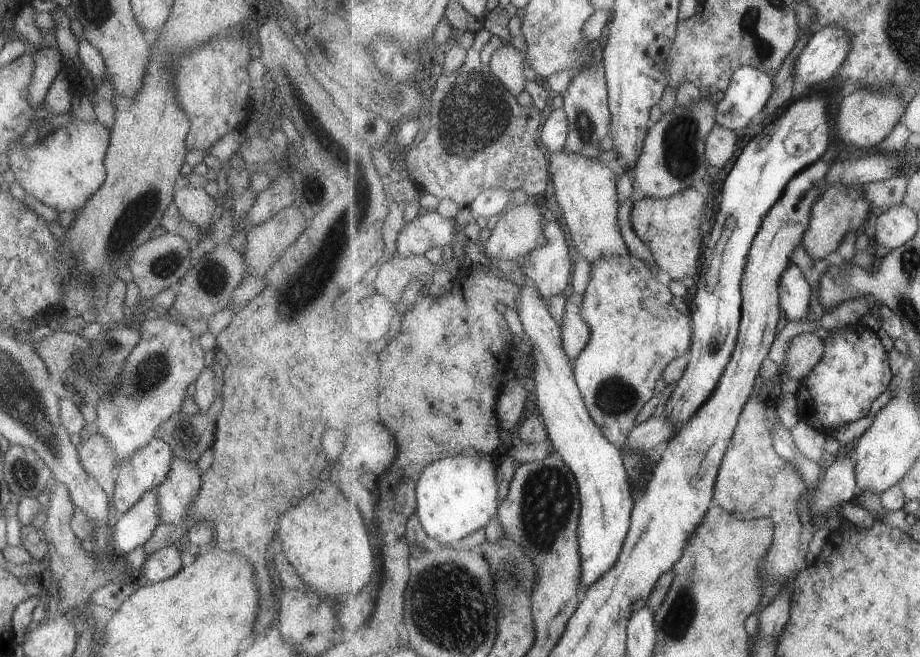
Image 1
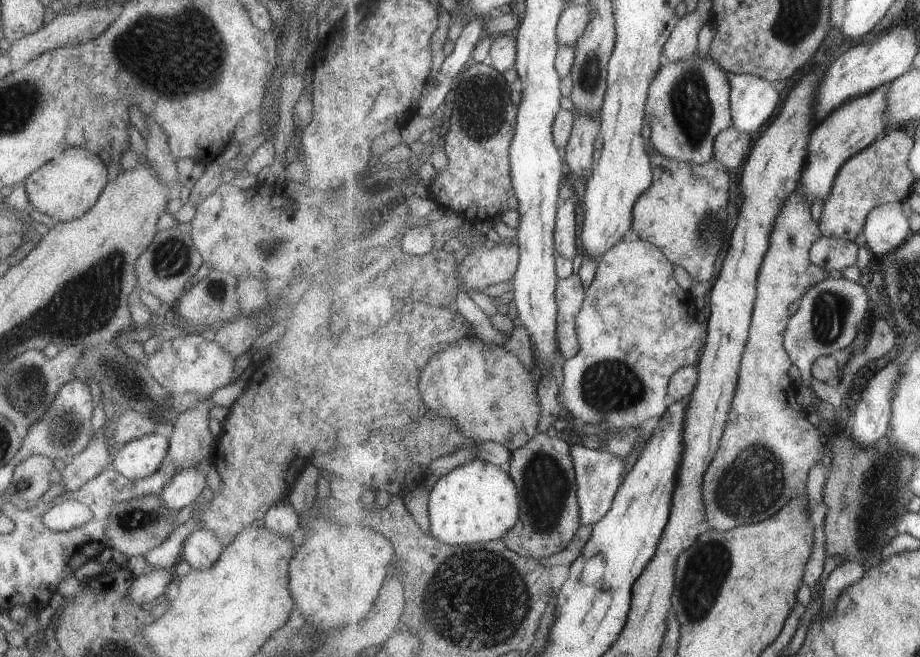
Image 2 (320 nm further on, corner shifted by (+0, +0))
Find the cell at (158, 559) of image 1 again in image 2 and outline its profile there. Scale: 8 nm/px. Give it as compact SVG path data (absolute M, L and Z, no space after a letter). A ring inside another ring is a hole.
M148 567L144 573L135 577L127 592L127 600L133 604L149 603L166 591L166 586L174 578L165 568Z

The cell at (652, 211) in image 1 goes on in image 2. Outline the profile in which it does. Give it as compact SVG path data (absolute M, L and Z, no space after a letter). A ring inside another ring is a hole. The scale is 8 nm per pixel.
M648 141L654 168L654 183L634 206L633 227L639 236L653 243L674 264L687 269L697 283L710 281L717 270L717 256L724 252L725 222L729 208L731 176L721 170L717 158L702 165L680 163L661 154Z

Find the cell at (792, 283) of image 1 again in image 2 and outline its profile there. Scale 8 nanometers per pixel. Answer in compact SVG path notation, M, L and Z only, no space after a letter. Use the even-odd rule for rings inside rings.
M845 277L839 279L828 278L811 288L810 292L805 292L805 296L800 300L799 309L791 317L784 336L787 353L790 354L792 363L800 370L803 382L809 383L811 381L815 360L818 360L821 356L833 355L837 350L847 348L855 342L856 335L859 336L857 334L858 329L863 326L863 322L867 318L867 312L874 313L869 311L869 294L855 279L851 280Z

